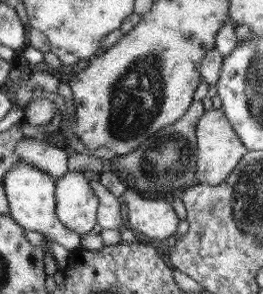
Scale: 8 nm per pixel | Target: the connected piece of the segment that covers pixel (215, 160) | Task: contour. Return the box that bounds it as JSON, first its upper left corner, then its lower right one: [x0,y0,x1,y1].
[195,108,247,186]

